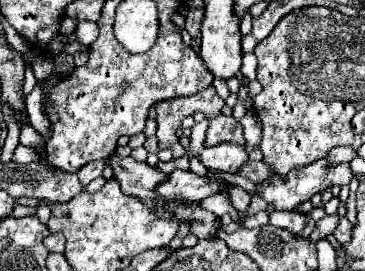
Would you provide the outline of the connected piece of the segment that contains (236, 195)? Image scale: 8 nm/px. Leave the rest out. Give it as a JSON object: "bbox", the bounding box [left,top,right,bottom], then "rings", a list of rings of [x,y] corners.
{"bbox":[229,186,251,212],"rings":[[[239,186],[229,188],[229,198],[231,198],[233,206],[235,206],[239,212],[243,212],[243,210],[247,210],[247,208],[249,208],[251,194],[247,194],[243,188],[239,188]]]}

